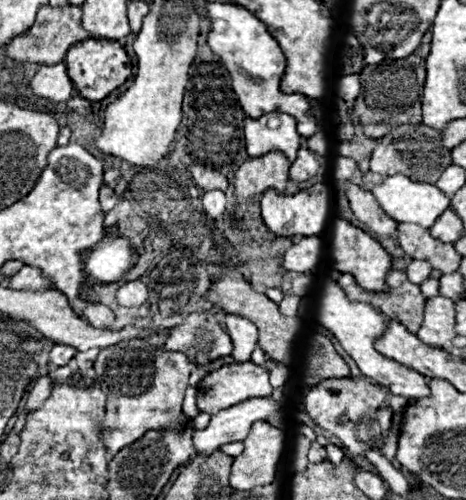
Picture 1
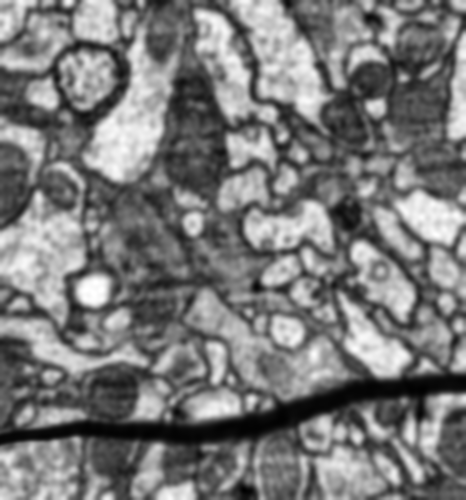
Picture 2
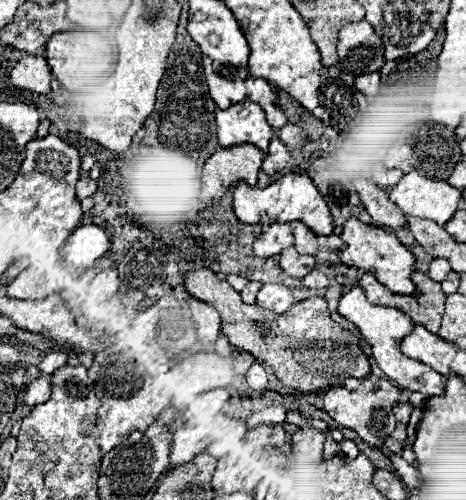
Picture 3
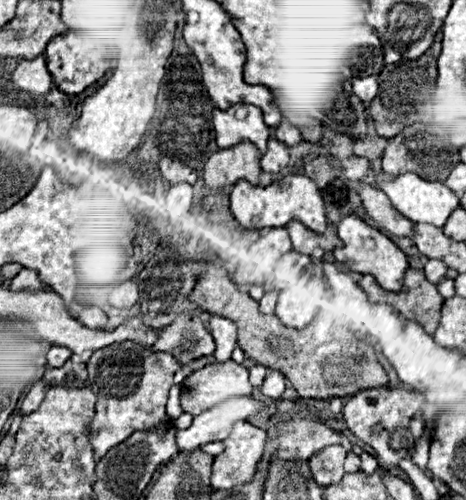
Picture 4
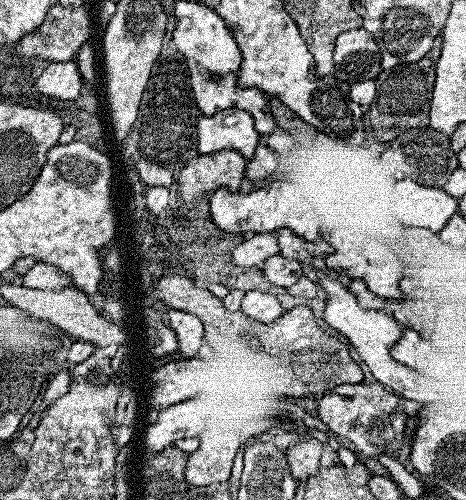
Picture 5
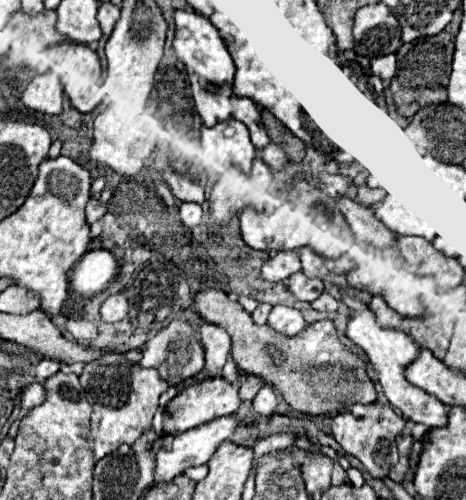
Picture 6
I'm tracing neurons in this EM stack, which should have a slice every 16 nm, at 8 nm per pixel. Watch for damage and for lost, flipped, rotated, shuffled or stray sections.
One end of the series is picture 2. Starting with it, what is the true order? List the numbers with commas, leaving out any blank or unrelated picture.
2, 4, 1, 5, 6, 3

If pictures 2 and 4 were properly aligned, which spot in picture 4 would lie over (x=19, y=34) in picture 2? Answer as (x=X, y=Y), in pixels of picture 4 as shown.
(x=9, y=20)

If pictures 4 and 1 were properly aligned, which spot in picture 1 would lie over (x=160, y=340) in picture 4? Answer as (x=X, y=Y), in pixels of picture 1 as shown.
(x=173, y=340)

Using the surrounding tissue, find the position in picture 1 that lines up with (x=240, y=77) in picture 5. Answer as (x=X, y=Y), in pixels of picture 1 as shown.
(x=285, y=82)

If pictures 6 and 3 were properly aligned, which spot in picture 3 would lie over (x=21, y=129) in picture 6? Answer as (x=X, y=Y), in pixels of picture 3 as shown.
(x=9, y=108)

